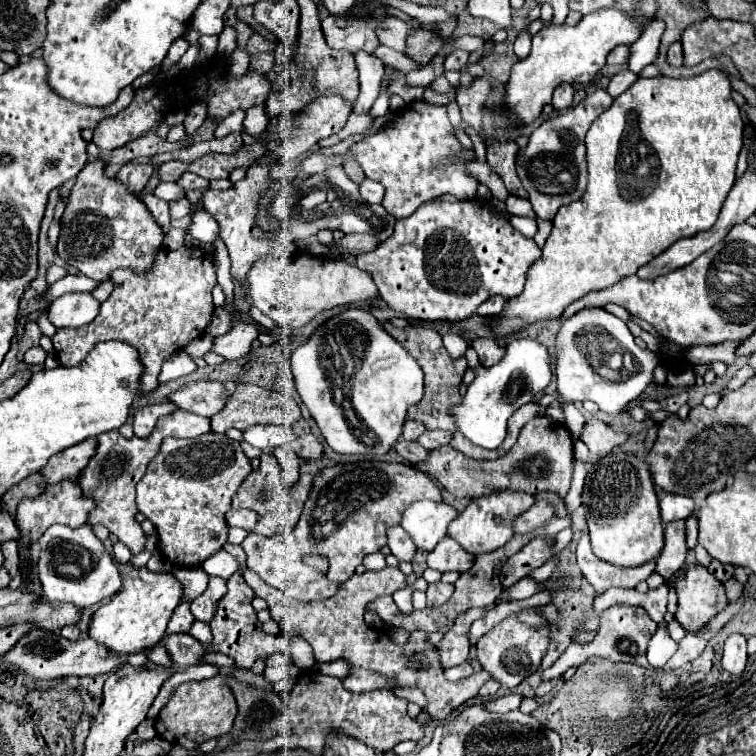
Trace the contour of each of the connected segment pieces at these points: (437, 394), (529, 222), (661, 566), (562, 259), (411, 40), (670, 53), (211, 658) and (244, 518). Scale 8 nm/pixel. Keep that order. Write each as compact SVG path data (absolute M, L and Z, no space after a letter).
M389 323L383 325L383 329L395 337L409 353L411 357L415 357L415 361L419 363L423 375L425 375L425 397L421 399L419 405L409 407L409 419L413 421L421 421L427 429L447 429L447 431L455 431L455 421L451 421L451 415L447 415L447 409L455 403L459 403L459 385L463 381L463 375L467 371L467 361L463 359L451 359L451 355L447 353L447 349L443 347L441 335L433 329L427 327L413 327L407 325L403 329L397 329Z
M513 215L509 221L511 221L511 225L513 225L517 231L521 231L525 237L533 237L533 235L535 235L535 229L537 229L535 219L531 219L531 217L517 217L517 215Z
M673 521L665 527L665 549L657 559L655 573L659 573L663 579L671 579L683 567L685 557L685 521Z
M705 71L697 77L691 79L669 79L669 77L653 77L653 79L637 79L623 95L619 95L613 105L599 115L599 119L591 125L589 133L587 133L587 165L589 165L589 183L587 183L587 191L585 195L577 201L577 203L569 203L565 207L561 207L553 219L553 229L551 235L547 237L545 245L543 245L543 255L539 261L535 261L535 265L531 265L531 271L527 271L527 283L523 293L519 293L519 297L511 297L505 303L505 309L499 315L493 315L491 319L497 323L491 323L489 329L495 335L495 341L505 347L505 339L517 331L521 331L527 323L535 323L535 321L547 321L547 319L559 319L563 315L563 311L573 303L579 301L581 297L585 297L591 291L601 291L607 289L615 283L619 283L619 279L633 275L641 265L649 263L653 257L657 257L659 253L663 253L663 249L667 249L669 245L673 245L675 241L683 239L683 237L693 237L701 231L707 231L715 225L719 209L731 189L731 185L735 183L735 167L737 167L737 157L739 151L743 147L743 119L741 119L741 111L737 107L737 103L731 99L731 83L727 79L725 73L721 71Z
M415 29L413 35L407 37L407 57L419 65L425 65L433 59L433 55L445 45L443 39L435 35L431 29Z
M679 41L669 46L667 51L667 61L670 65L675 67L683 65L683 49Z
M205 653L205 659L207 663L213 663L213 665L219 665L219 667L233 667L233 659L227 657L227 655L221 655L221 653Z
M231 509L225 513L225 521L229 527L241 527L245 531L251 531L257 523L257 513L249 509Z

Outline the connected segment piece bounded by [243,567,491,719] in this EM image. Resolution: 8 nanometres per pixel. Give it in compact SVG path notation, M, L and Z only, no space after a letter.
M385 567L381 571L367 570L363 574L354 574L347 581L347 585L341 585L341 589L337 591L335 597L325 599L325 601L313 601L313 603L299 603L299 601L287 597L279 589L261 581L249 569L243 573L243 579L255 591L257 597L267 601L271 619L279 623L281 635L285 635L287 639L293 639L293 637L305 639L313 647L315 659L319 663L347 659L355 667L377 671L383 677L395 681L395 687L401 687L401 685L419 687L429 701L427 713L431 715L431 719L445 719L453 709L463 705L467 699L475 697L479 693L481 685L491 679L491 675L481 669L479 675L471 675L467 679L451 683L443 677L441 665L437 659L437 651L433 645L427 643L425 631L413 631L407 645L397 647L385 631L371 629L365 625L363 617L367 605L373 599L377 599L381 595L393 595L397 589L407 587L407 577L403 579L403 573L399 569Z

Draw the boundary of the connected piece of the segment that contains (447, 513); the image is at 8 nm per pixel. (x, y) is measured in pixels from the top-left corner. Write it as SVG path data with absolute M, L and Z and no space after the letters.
M415 501L403 513L401 527L411 535L419 549L431 551L447 535L447 527L457 515L459 511L447 503Z

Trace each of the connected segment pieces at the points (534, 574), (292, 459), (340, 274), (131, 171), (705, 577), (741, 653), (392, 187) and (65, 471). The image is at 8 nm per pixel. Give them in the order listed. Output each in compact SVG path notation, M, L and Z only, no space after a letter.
M553 557L553 561L545 563L545 565L539 567L537 571L531 571L529 577L531 577L533 581L545 581L545 579L549 579L549 575L551 575L551 571L553 571L555 567L557 567L557 557Z
M277 449L275 457L279 459L281 473L283 473L283 479L287 481L287 485L295 485L299 481L299 465L301 465L295 451L293 449Z
M277 257L263 259L249 271L249 299L253 307L271 317L279 327L299 329L315 319L321 311L345 305L357 305L377 297L377 287L371 275L353 269L345 261L329 257Z
M127 163L119 169L117 181L127 185L127 189L131 193L139 195L143 191L143 187L147 185L151 173L153 173L153 165L149 165L149 163Z
M699 563L689 567L687 573L677 579L675 591L679 595L675 619L687 633L699 633L727 605L723 583Z
M731 635L725 641L721 665L731 675L741 675L745 669L745 663L747 663L747 641L743 635Z
M415 101L405 111L395 113L393 121L377 135L371 135L357 143L349 155L355 155L369 179L379 181L385 187L383 207L389 215L401 219L411 215L421 203L431 201L443 193L451 193L457 199L473 199L477 193L477 181L465 173L465 165L449 163L449 157L461 149L461 143L451 135L447 109L435 107L425 101Z
M87 439L81 441L79 445L73 445L71 449L63 449L47 465L41 469L41 475L47 477L49 485L55 485L63 479L75 479L81 469L87 465L87 461L95 455L97 449L97 439Z

